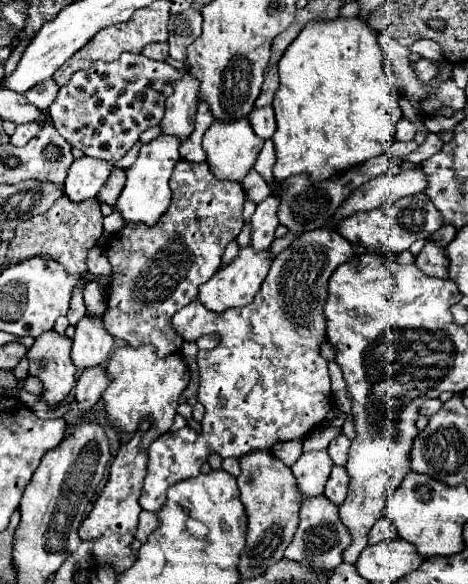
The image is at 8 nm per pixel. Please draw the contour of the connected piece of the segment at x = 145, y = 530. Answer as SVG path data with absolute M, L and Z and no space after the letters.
M143 510L140 515L140 523L138 524L135 538L142 544L145 543L156 527L158 527L156 514Z

